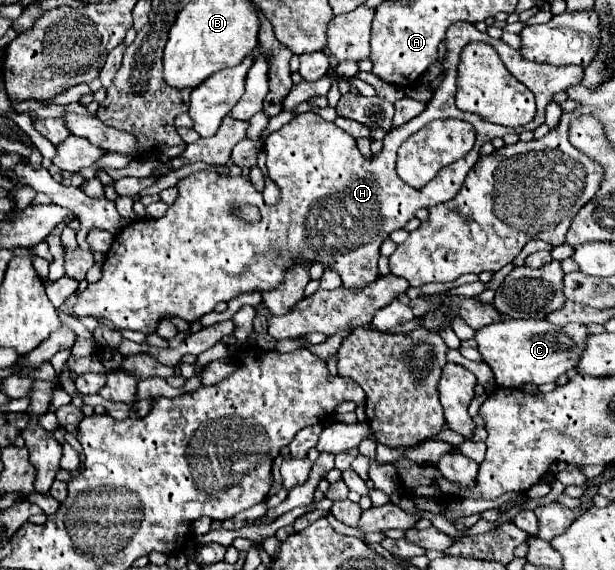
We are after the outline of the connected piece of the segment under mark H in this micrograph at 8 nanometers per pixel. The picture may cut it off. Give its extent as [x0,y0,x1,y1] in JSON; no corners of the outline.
[74,23,582,335]

